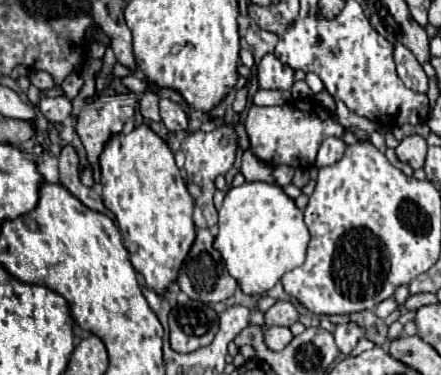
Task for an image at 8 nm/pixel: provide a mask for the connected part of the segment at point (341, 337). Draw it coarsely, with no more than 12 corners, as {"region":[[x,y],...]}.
{"region":[[358,323],[334,325],[332,335],[344,355],[366,329]]}

